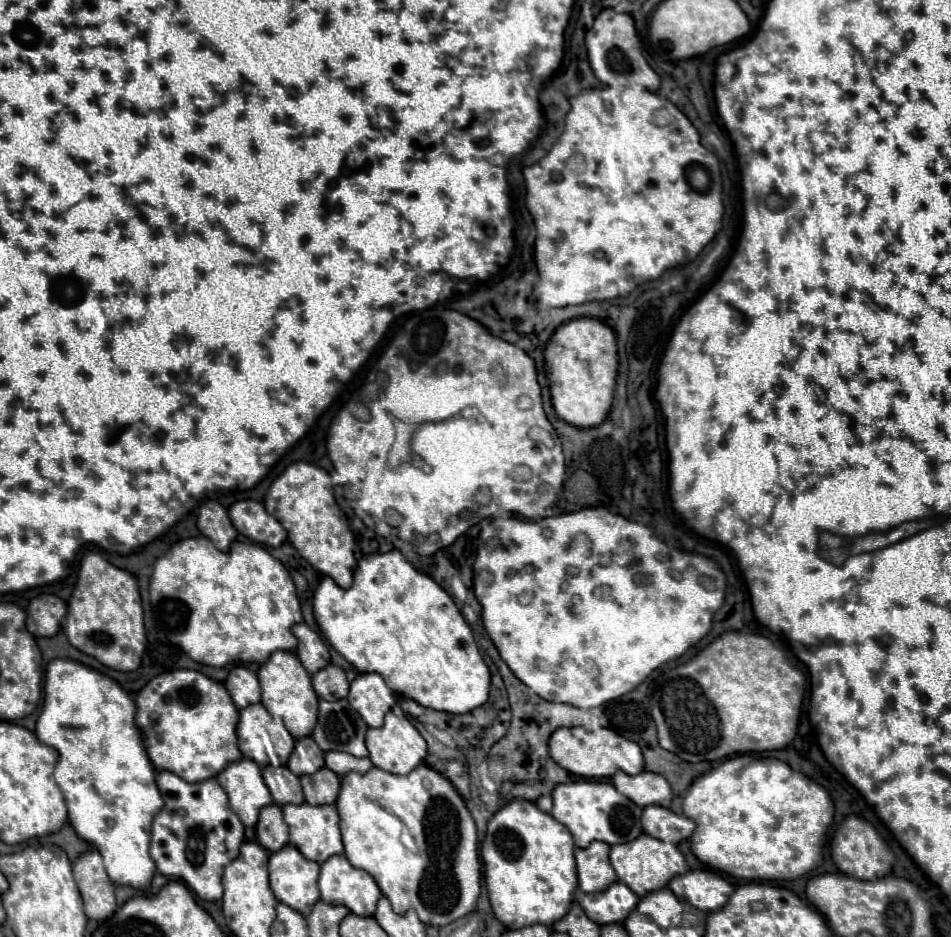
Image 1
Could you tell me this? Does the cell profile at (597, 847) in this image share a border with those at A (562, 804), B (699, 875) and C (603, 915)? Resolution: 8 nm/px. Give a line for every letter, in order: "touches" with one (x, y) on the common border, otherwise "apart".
A: touches (592, 841)
B: apart
C: touches (598, 892)

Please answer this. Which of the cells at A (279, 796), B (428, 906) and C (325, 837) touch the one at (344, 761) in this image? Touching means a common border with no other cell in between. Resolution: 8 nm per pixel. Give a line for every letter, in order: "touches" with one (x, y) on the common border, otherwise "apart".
A: apart
B: touches (357, 772)
C: apart

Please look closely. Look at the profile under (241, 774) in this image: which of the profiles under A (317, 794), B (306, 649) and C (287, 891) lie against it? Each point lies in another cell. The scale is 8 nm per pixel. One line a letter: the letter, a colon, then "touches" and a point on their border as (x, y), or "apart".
A: apart
B: apart
C: apart

